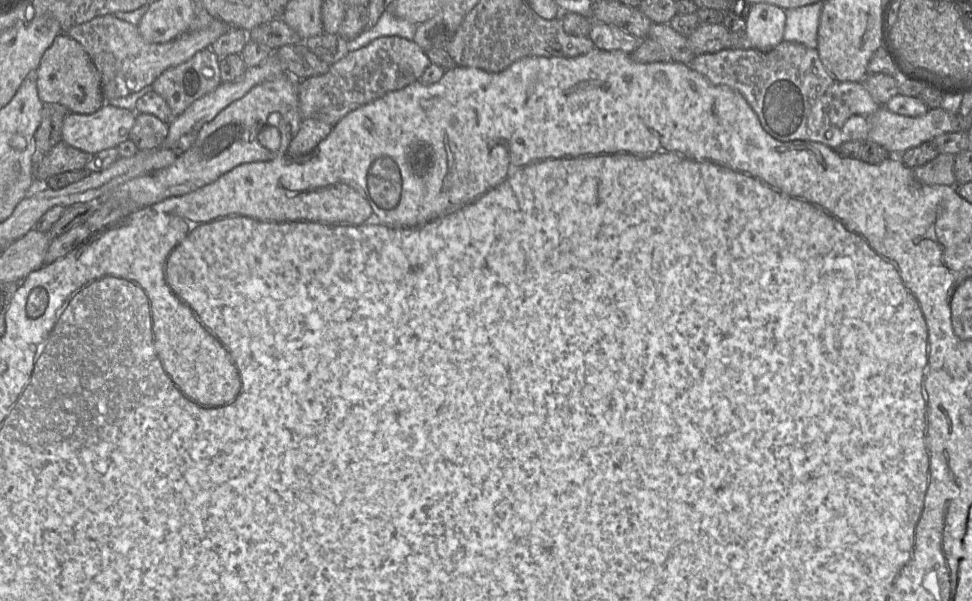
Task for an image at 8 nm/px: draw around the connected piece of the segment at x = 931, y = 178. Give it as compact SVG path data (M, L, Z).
M940 153L926 165L912 169L913 174L921 183L926 185L956 186L954 174L955 156Z

